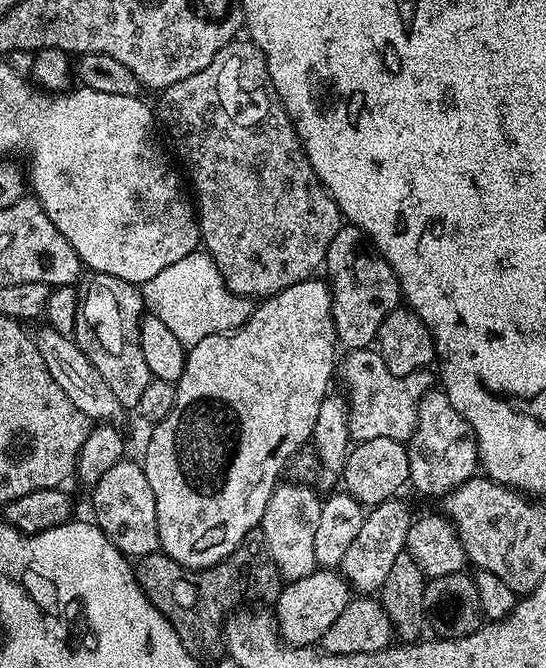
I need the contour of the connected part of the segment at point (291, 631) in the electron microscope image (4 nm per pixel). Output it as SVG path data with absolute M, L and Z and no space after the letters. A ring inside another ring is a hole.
M317 567L316 571L306 574L306 578L287 581L280 589L280 596L274 601L276 624L280 627L280 636L296 648L319 645L320 639L330 630L330 626L346 610L350 599L347 580L339 571Z

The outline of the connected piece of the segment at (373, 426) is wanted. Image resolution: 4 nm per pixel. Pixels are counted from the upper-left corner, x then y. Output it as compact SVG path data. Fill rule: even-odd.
M371 347L357 348L347 353L348 357L342 360L342 376L344 372L344 384L352 391L350 395L350 415L348 417L348 429L352 435L353 441L359 442L369 440L370 438L390 438L407 442L411 440L416 423L418 422L418 406L420 399L426 395L433 387L434 376L431 371L421 370L411 372L405 376L395 376L390 374L390 370L386 366L386 362L382 362L379 351L373 350Z

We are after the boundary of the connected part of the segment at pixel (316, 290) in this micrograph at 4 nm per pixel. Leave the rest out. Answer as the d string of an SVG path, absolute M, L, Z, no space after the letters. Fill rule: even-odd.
M313 278L298 282L294 286L286 286L286 290L261 299L253 307L247 322L235 332L210 334L210 338L202 338L202 342L187 349L188 361L182 378L175 385L174 410L170 410L167 418L151 429L152 437L144 448L144 460L142 459L146 478L150 478L150 487L154 489L154 506L158 506L161 552L174 558L174 562L178 562L184 568L209 568L226 559L247 536L253 535L259 529L260 519L262 514L266 514L266 506L270 502L272 491L285 475L288 464L292 461L292 455L311 441L314 422L318 422L318 409L322 407L325 396L330 392L328 383L331 382L332 375L335 372L337 375L338 372L336 348L338 349L338 341L332 317L332 290L323 279Z

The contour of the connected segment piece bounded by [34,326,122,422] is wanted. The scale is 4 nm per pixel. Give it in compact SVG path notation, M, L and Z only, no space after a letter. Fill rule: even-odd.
M47 326L41 328L40 333L35 333L34 339L42 354L42 362L46 370L50 370L50 378L54 378L58 386L62 386L66 398L70 398L70 402L74 402L74 406L78 406L78 410L82 410L82 414L87 416L89 421L119 421L122 409L118 398L114 398L114 390L110 390L110 386L106 386L106 378L102 378L102 374L94 370L90 358L86 358L79 343L72 336L63 336Z

